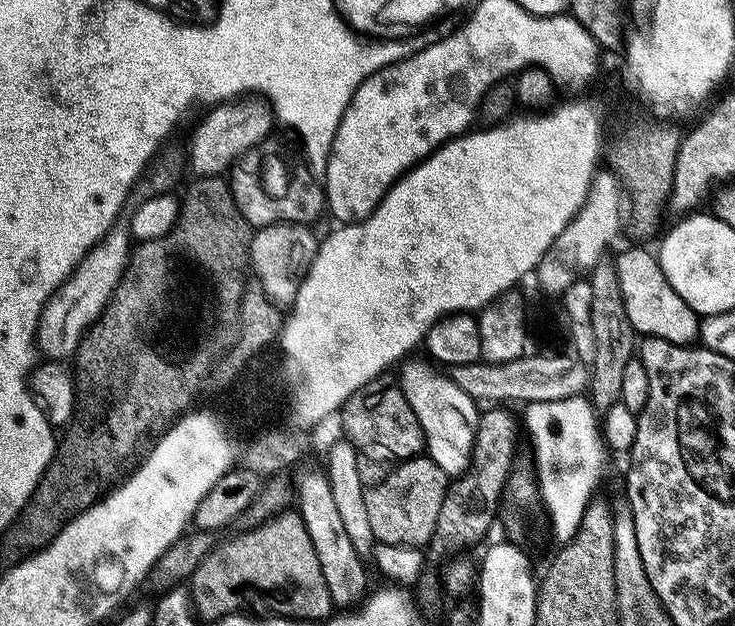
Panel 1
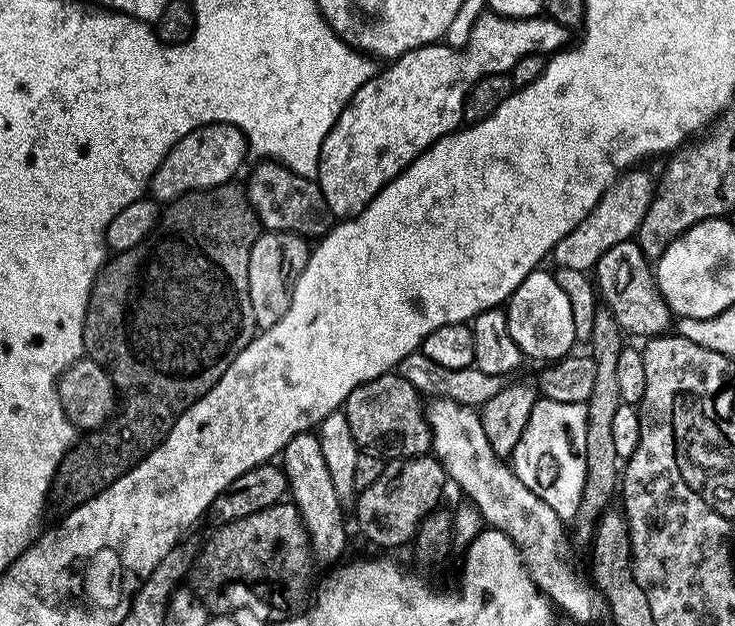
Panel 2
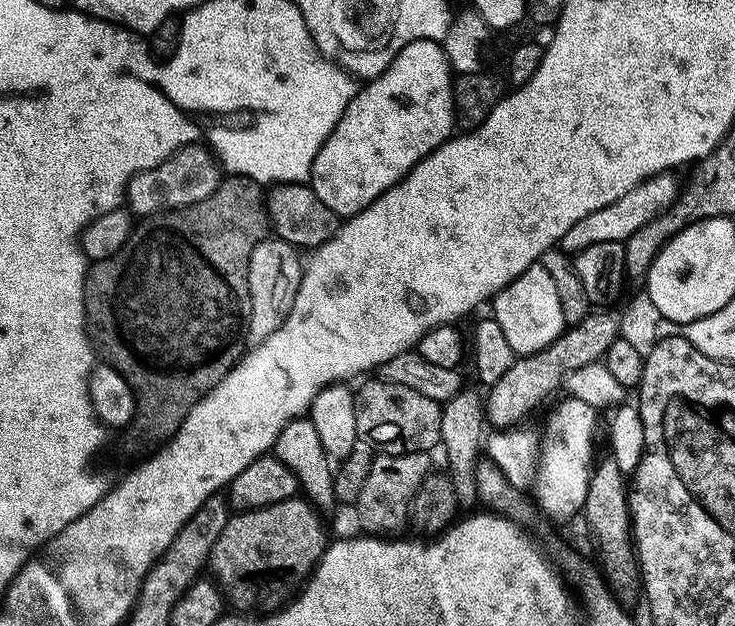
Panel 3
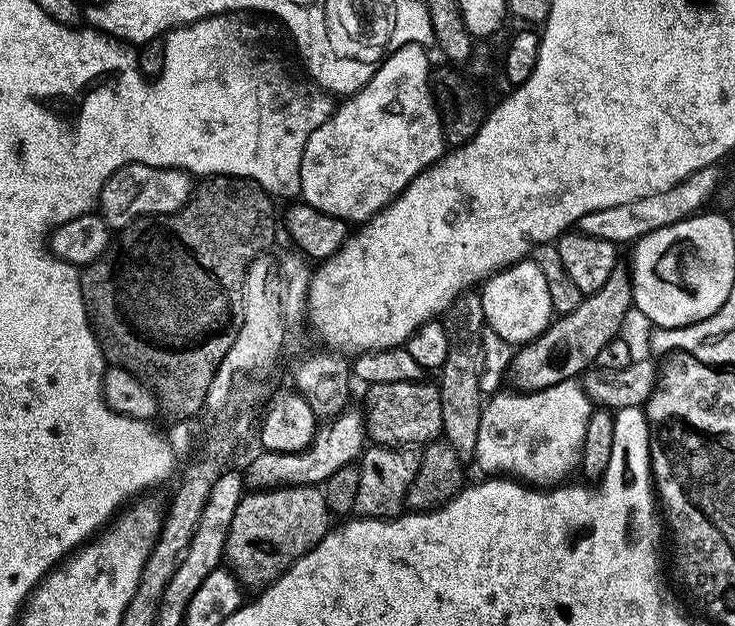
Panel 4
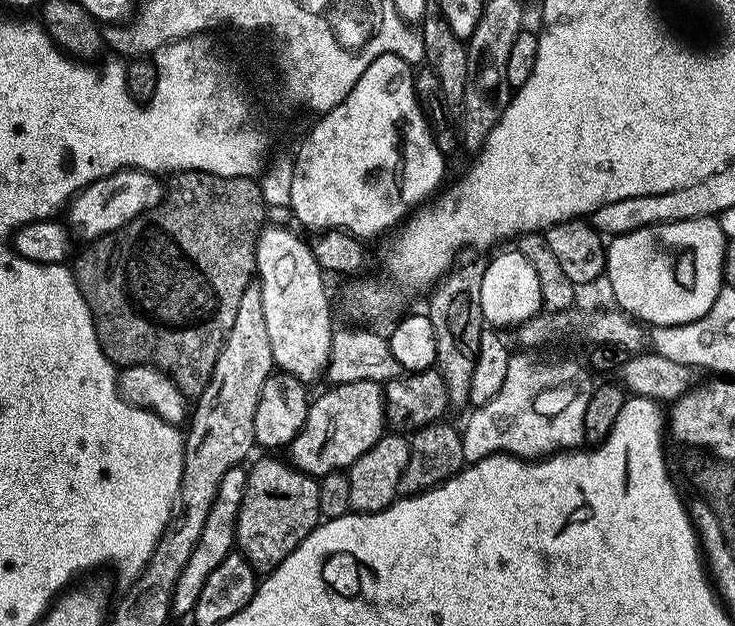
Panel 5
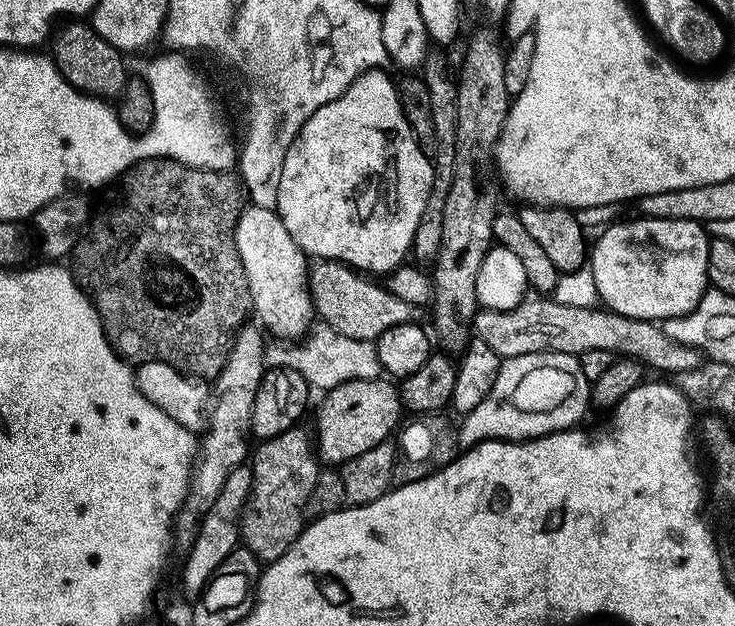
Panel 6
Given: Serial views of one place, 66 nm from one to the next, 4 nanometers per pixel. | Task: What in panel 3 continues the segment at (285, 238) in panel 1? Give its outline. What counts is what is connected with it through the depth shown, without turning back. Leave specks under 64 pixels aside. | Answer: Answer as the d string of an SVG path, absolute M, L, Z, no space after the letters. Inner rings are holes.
M269 238L261 242L250 258L250 319L247 339L253 345L266 342L288 320L300 284L304 280L305 261L300 261L301 253L293 244L279 238Z

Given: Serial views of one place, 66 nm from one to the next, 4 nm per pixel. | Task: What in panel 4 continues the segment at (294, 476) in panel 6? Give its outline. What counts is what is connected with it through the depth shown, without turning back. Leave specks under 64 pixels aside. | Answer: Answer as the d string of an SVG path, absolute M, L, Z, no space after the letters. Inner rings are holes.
M305 486L303 488L272 488L269 492L252 492L245 495L244 501L238 506L238 514L234 514L234 526L230 526L230 538L226 542L226 564L231 571L235 572L236 577L239 578L240 583L244 585L245 589L255 590L263 589L265 586L271 586L280 579L284 573L294 567L299 560L301 560L307 552L312 552L327 538L329 532L334 528L334 515L330 506L327 504L325 493L316 486Z

